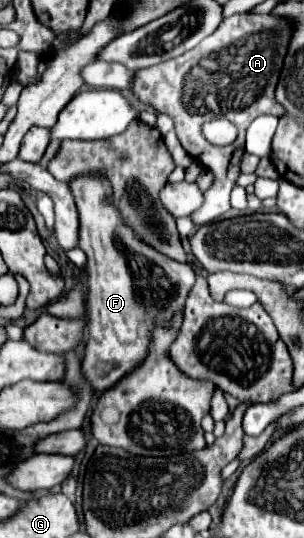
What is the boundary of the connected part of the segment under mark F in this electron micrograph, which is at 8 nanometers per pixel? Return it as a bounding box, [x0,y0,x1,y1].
[70,176,196,392]

